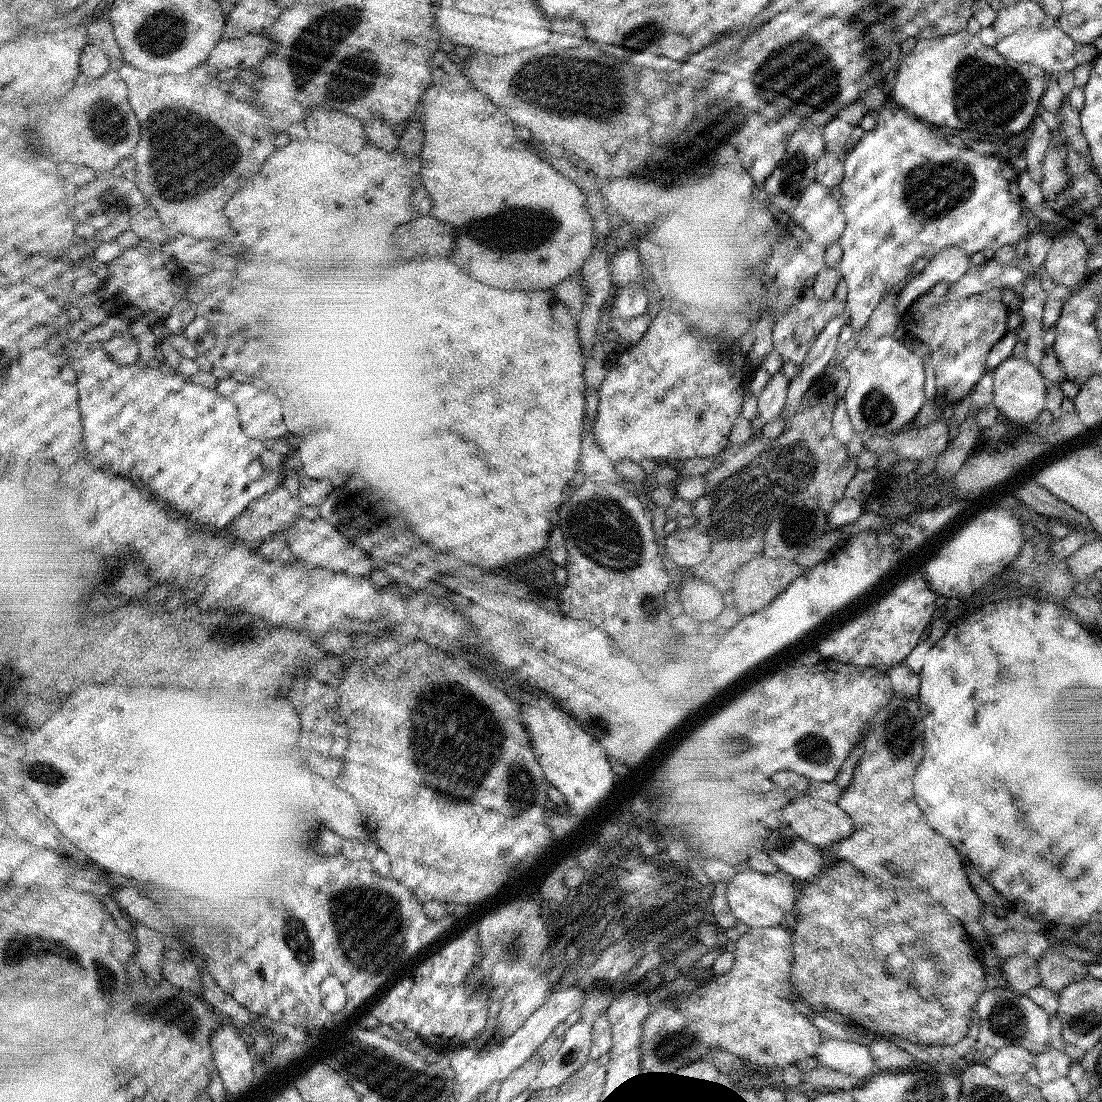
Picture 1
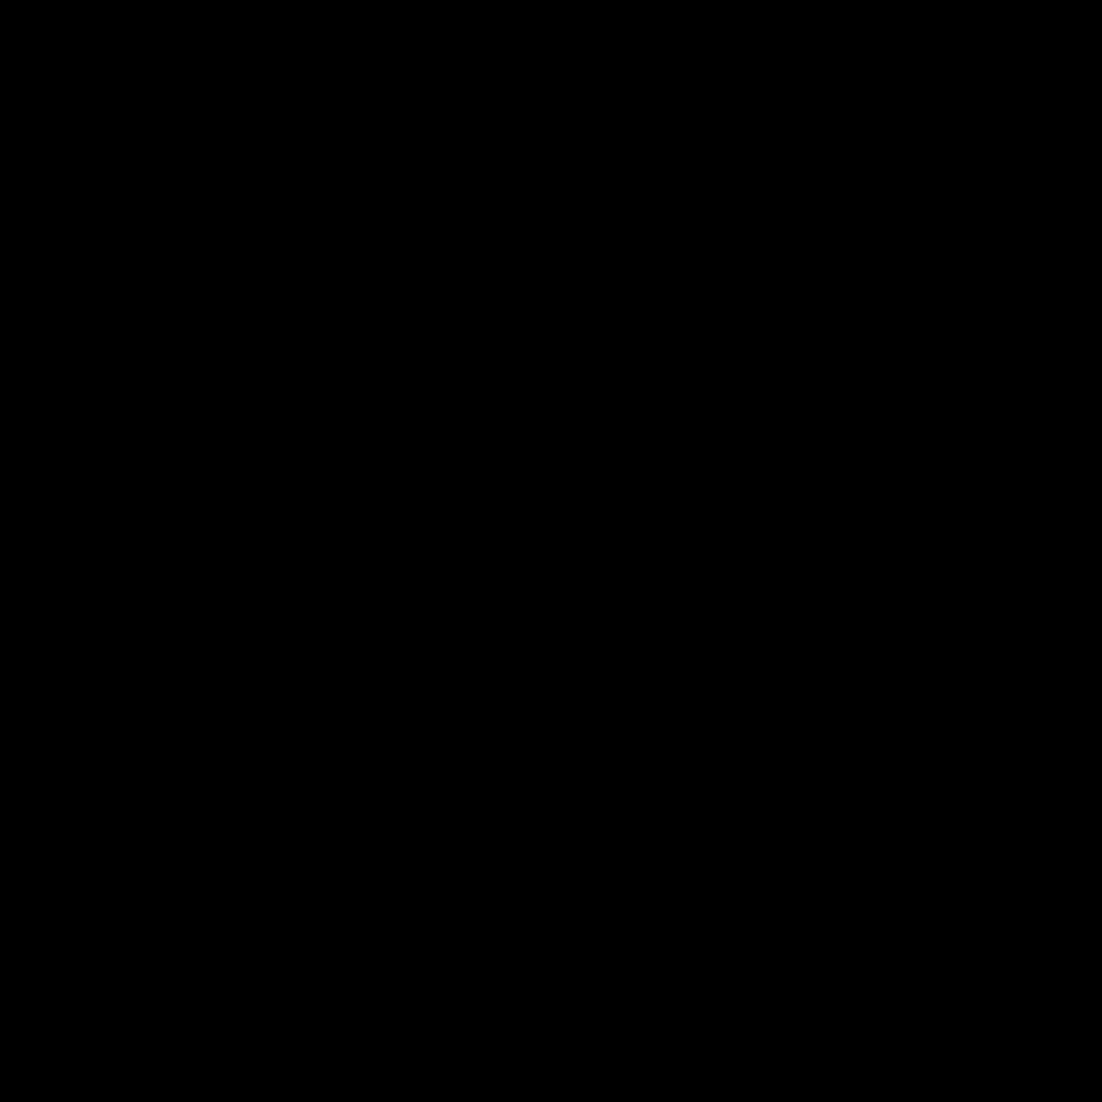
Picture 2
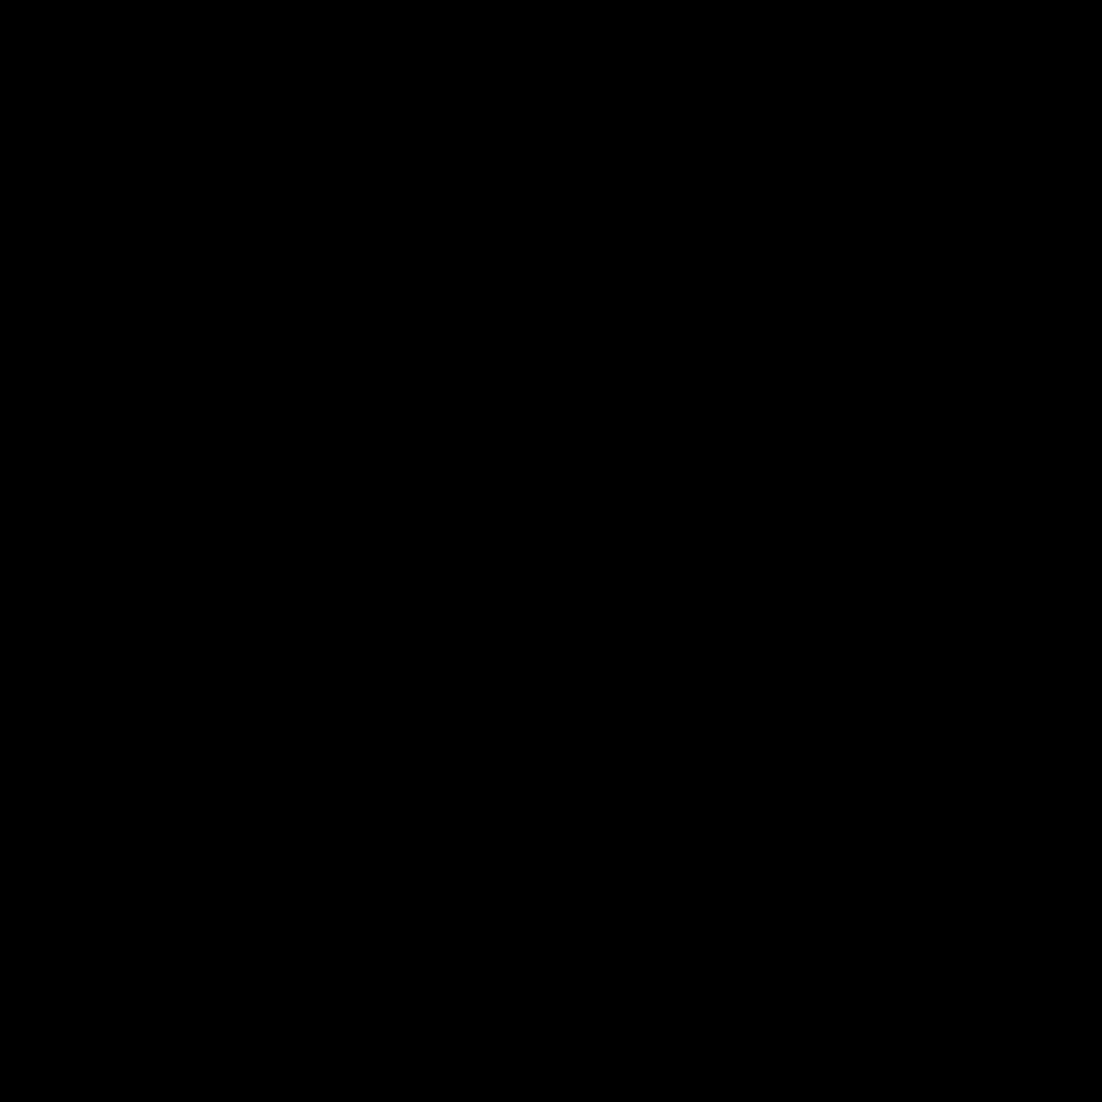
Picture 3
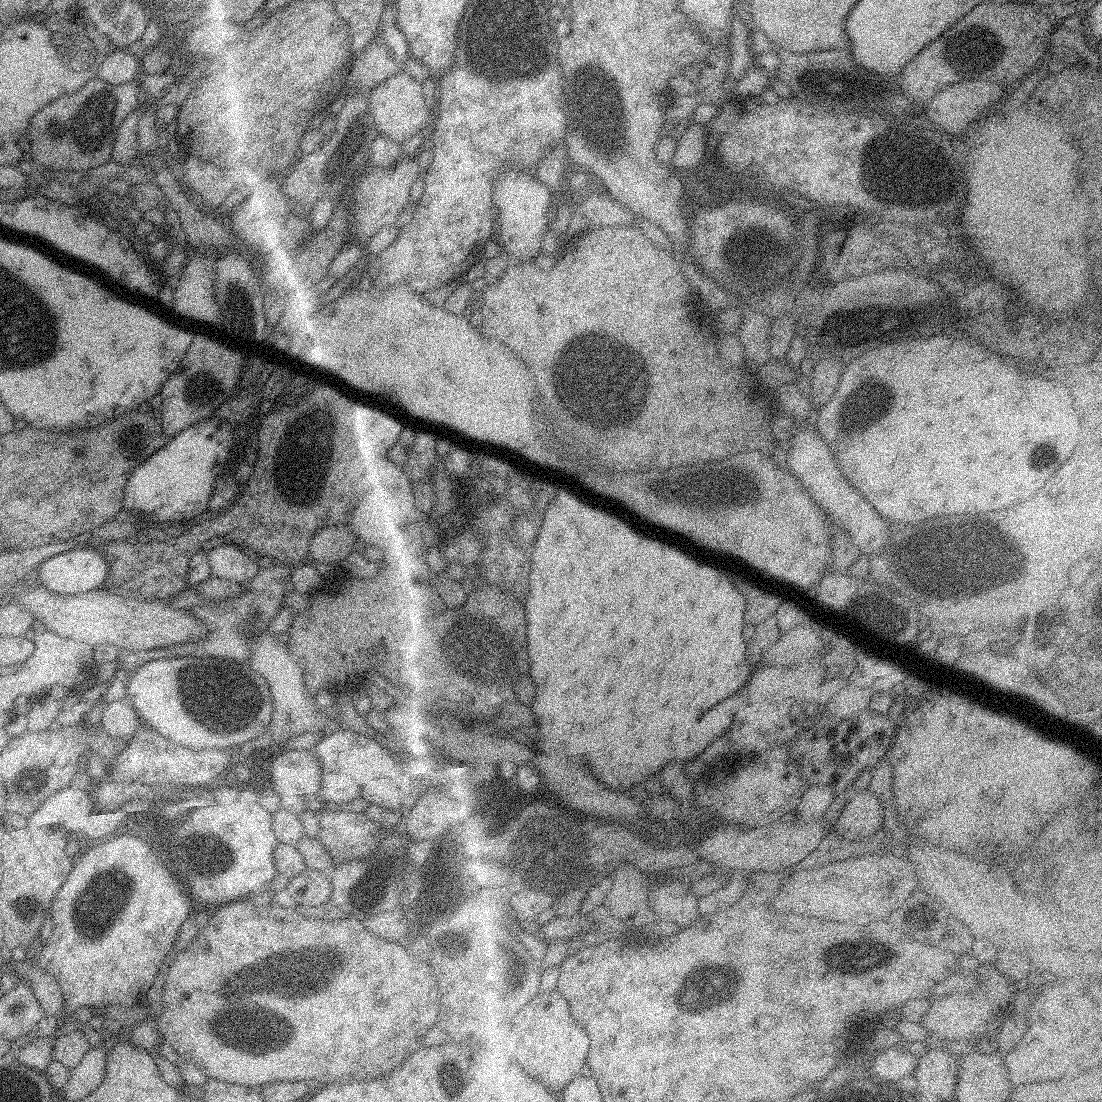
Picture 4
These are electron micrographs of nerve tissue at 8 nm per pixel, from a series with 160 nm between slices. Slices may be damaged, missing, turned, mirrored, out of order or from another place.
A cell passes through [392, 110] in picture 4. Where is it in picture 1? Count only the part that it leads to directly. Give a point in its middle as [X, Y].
[757, 899]

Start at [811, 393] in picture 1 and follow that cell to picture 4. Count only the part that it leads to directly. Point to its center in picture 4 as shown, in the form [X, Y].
[469, 661]

